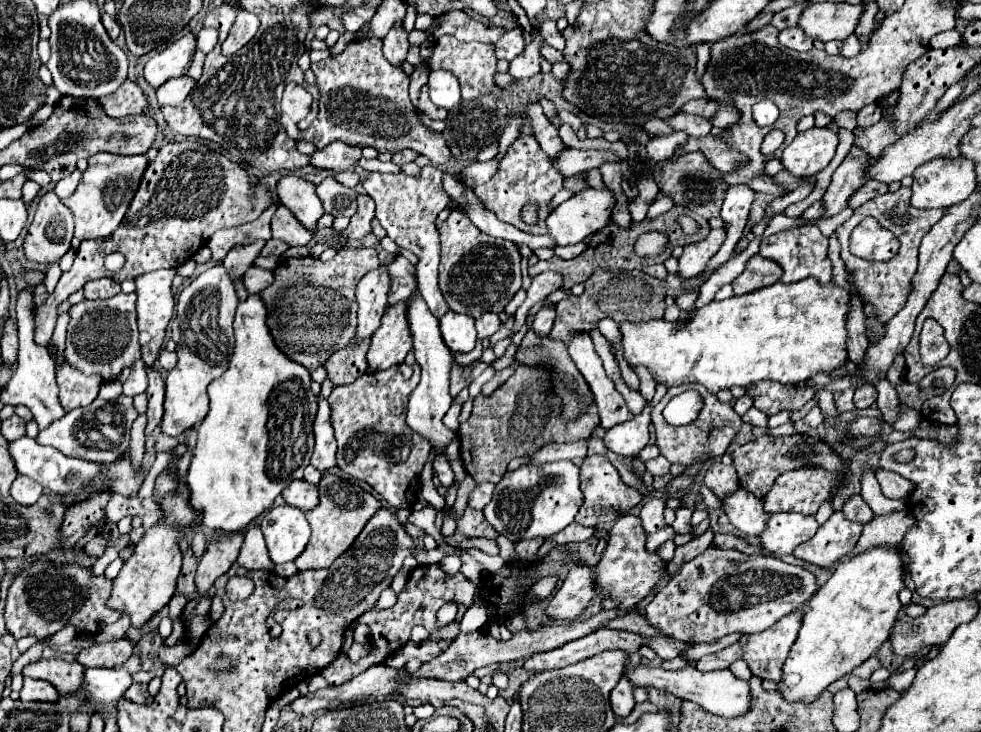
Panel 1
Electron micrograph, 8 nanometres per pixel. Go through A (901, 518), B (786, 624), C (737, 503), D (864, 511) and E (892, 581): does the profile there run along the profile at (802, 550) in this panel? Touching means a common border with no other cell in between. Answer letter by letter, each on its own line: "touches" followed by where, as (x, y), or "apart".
A: touches (858, 540)
B: apart
C: apart
D: touches (850, 518)
E: touches (840, 559)

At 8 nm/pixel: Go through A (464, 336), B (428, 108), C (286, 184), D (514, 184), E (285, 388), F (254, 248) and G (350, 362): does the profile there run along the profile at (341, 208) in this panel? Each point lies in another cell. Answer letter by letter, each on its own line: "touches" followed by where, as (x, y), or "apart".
A: apart
B: apart
C: touches (319, 200)
D: apart
E: apart
F: apart
G: apart

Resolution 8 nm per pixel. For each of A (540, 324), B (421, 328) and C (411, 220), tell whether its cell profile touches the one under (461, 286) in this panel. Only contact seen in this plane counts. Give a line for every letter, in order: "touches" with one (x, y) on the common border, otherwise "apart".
A: apart
B: apart
C: touches (438, 265)

